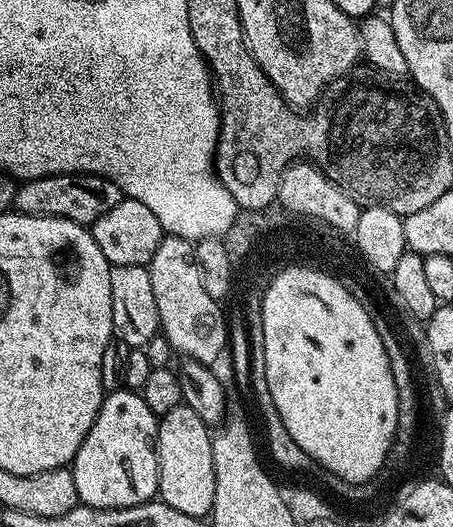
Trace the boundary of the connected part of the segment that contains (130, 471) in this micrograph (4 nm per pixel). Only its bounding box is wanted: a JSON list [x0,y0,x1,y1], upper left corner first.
[70,389,160,509]

